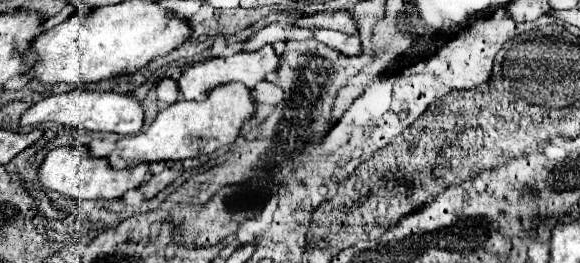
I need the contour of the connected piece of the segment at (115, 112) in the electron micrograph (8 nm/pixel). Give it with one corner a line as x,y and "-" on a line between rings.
71,90
67,94
51,94
37,104
33,104
19,120
19,126
37,126
43,122
55,122
69,128
85,128
97,132
115,132
115,134
137,134
143,124
141,104
125,94
117,92
91,92
91,90

